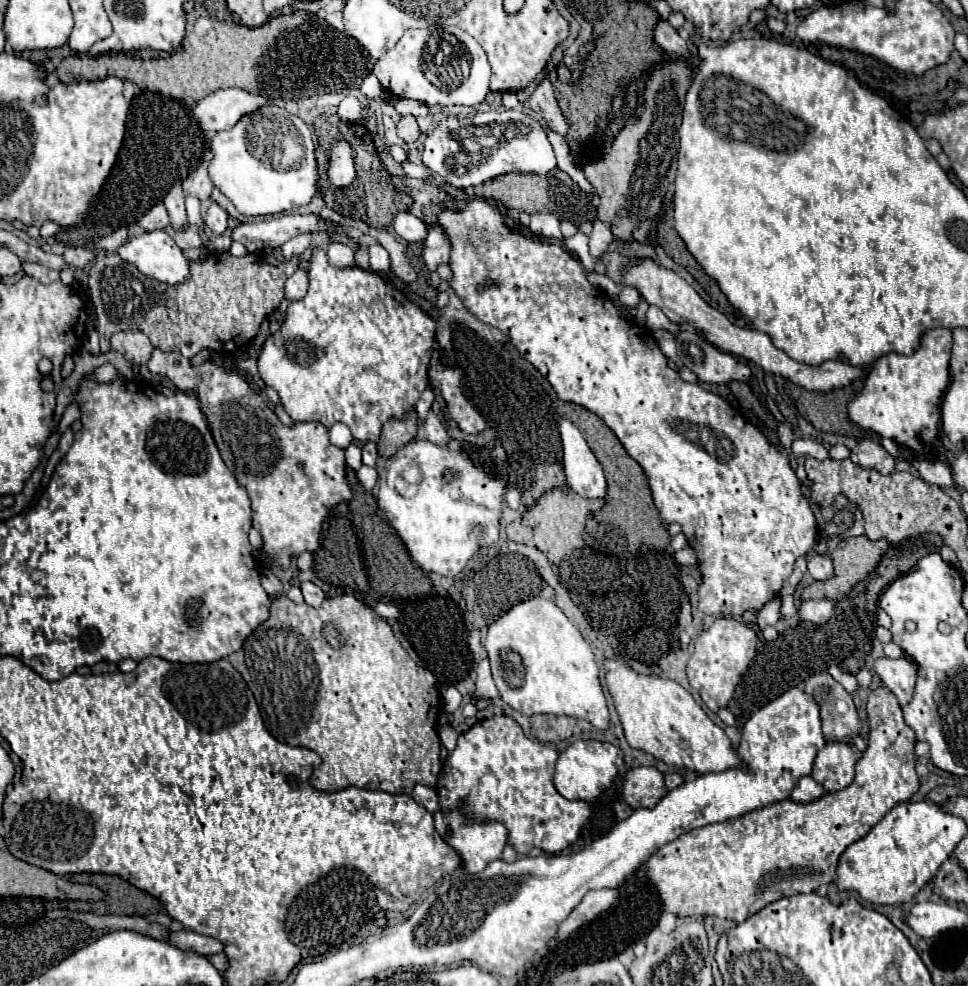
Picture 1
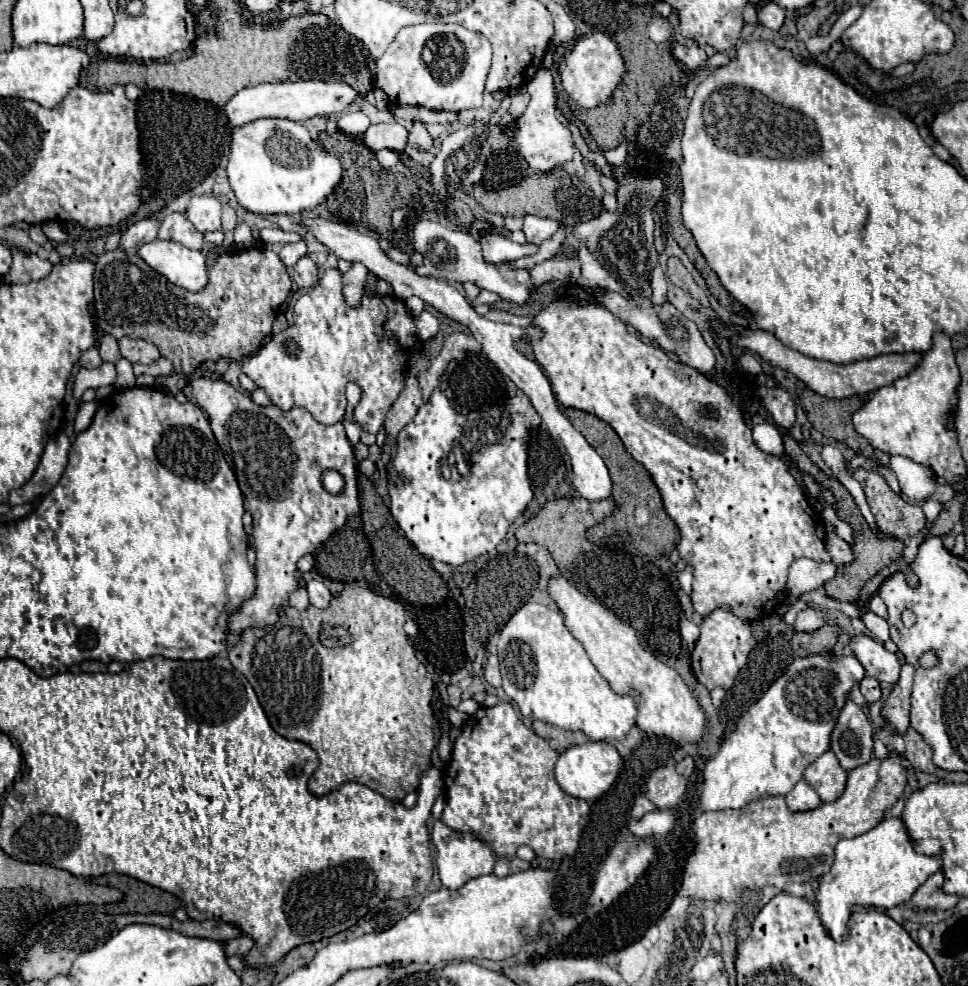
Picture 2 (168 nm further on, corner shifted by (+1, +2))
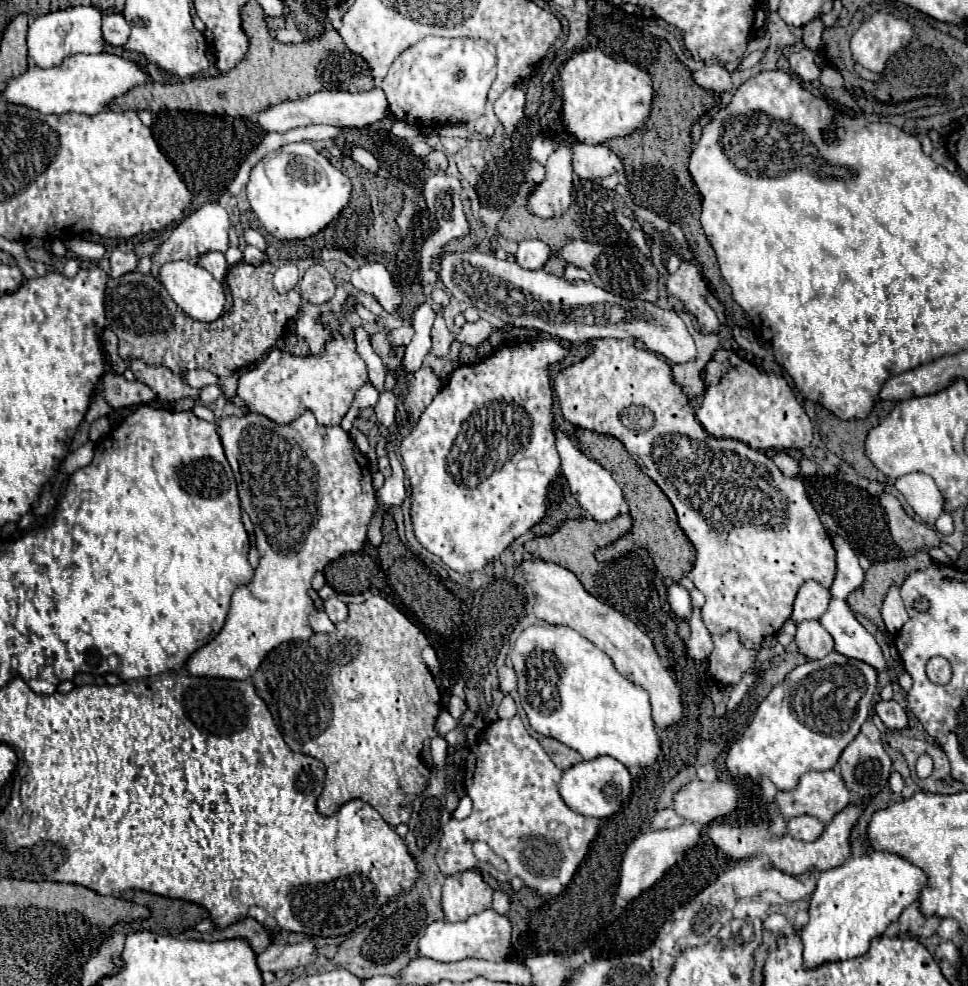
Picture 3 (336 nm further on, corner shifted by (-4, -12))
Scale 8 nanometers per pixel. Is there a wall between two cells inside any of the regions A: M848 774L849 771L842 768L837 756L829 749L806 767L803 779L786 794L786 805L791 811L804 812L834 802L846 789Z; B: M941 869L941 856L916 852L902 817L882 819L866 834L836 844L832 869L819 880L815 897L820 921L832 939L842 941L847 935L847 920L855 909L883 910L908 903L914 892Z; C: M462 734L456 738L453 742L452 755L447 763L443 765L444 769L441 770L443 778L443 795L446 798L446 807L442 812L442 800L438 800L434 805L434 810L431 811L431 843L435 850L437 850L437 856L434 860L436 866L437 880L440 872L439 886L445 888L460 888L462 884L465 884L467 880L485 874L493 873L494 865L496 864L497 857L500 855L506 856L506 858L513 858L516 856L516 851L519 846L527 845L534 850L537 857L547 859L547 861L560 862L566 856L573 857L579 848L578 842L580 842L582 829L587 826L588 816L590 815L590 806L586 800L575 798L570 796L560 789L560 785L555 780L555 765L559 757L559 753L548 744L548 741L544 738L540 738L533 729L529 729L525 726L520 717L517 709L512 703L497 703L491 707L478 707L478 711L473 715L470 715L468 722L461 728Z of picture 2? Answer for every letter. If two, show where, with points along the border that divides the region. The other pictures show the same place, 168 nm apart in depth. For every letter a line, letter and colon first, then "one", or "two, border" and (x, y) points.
A: two, border (803, 779), (814, 790), (823, 802)
B: one
C: two, border (442, 812), (440, 818), (449, 827), (458, 832), (479, 835), (490, 845), (496, 857)

